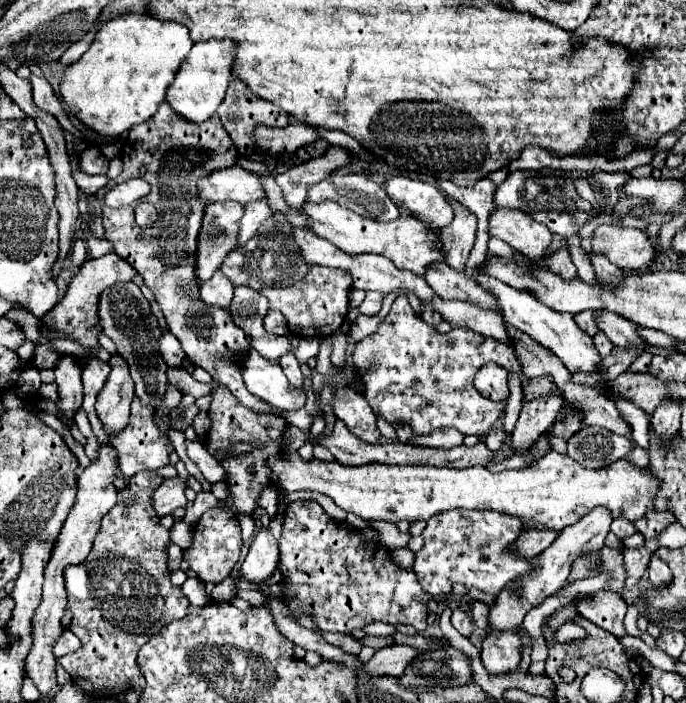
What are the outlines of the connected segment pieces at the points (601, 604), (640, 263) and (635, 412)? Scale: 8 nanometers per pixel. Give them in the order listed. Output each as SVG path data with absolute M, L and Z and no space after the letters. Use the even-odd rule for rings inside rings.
M596 592L594 598L584 598L574 602L580 616L590 620L592 624L604 628L606 632L622 638L624 630L624 616L626 616L626 602L618 592Z
M602 224L594 232L592 252L608 256L622 270L644 270L656 262L658 248L642 230Z
M610 398L610 400L614 402L616 410L622 414L622 420L630 426L632 442L648 450L650 448L650 416L640 406L634 406L634 402L626 402L626 398Z

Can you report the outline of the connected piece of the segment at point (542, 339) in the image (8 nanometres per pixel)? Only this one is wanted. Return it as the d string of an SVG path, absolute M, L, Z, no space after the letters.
M476 274L476 278L478 278L478 284L488 288L496 296L498 306L502 308L504 320L510 322L520 332L534 338L540 346L546 346L548 350L552 350L570 372L590 372L590 374L602 372L602 358L600 358L592 338L584 330L578 328L572 314L550 310L546 304L538 302L530 292L514 290L512 286L506 286L504 282L498 282L496 278L490 278L486 274Z

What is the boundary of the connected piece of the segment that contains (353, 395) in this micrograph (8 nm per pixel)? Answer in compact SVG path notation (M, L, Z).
M348 386L334 388L332 414L346 424L346 428L364 442L376 444L380 440L380 430L376 426L376 416L366 402L366 398Z

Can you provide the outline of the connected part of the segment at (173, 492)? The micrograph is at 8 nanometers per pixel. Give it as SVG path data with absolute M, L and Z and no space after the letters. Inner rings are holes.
M180 476L162 482L162 486L154 492L154 502L152 502L152 506L160 518L166 514L172 514L176 508L186 506L186 496L184 496L186 488L188 488L188 484Z

